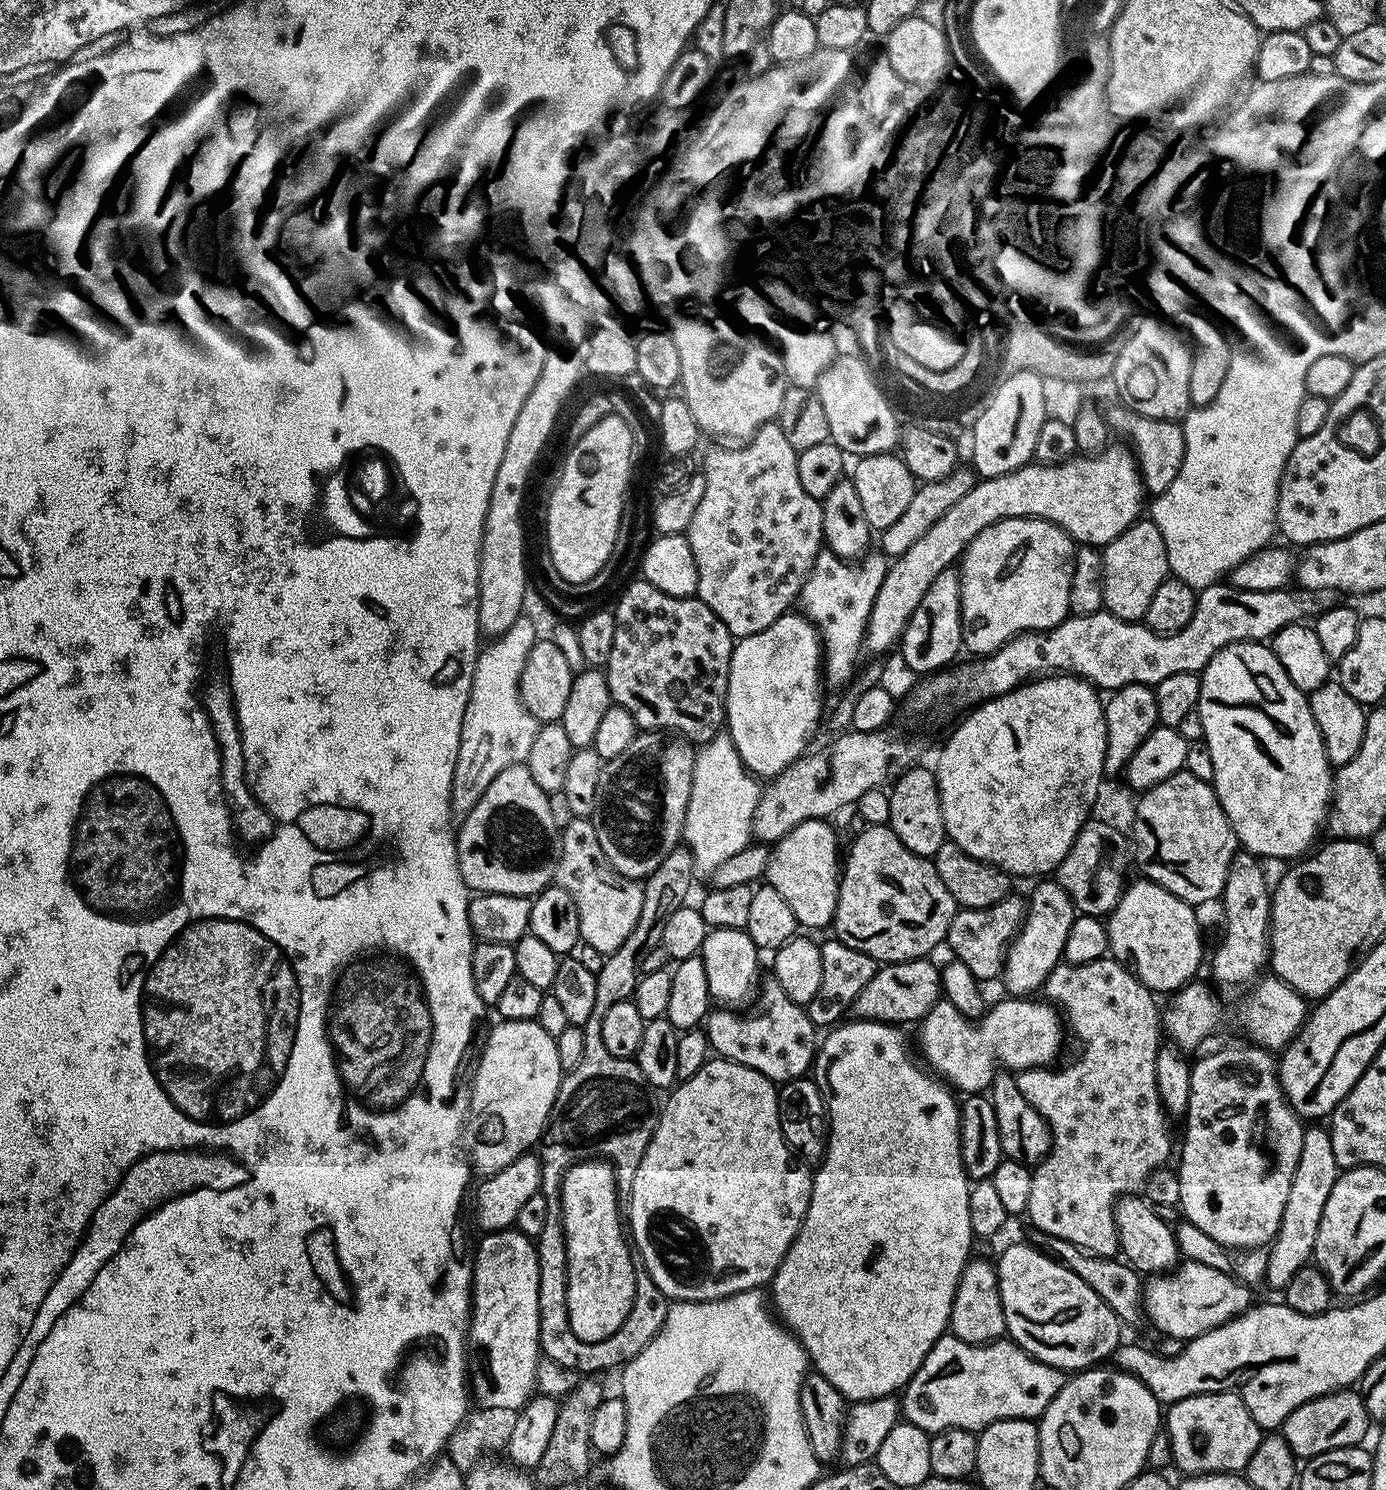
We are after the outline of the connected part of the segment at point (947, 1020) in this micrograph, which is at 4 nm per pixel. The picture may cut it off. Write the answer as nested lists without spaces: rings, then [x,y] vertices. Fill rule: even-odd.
[[[1016,998],[1002,1000],[991,1005],[978,1022],[973,1022],[958,1012],[949,1000],[941,999],[918,1024],[920,1048],[926,1064],[928,1059],[927,1067],[953,1089],[960,1089],[964,1094],[980,1094],[991,1087],[998,1066],[1021,1072],[1051,1065],[1057,1061],[1054,1059],[1062,1046],[1064,1024],[1059,1011],[1043,1003]]]

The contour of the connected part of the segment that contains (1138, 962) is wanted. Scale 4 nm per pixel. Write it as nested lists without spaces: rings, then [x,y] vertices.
[[[1147,878],[1133,879],[1125,888],[1118,906],[1107,917],[1108,951],[1111,959],[1130,969],[1153,993],[1169,992],[1175,994],[1197,979],[1196,971],[1200,963],[1205,963],[1204,944],[1200,941],[1200,920],[1196,917],[1197,909],[1187,904],[1182,898],[1167,892],[1160,884]]]

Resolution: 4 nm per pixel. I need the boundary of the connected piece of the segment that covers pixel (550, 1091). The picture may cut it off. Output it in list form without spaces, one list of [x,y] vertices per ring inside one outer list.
[[[500,1020],[497,1023],[497,1028],[489,1034],[488,1040],[490,1043],[486,1046],[486,1051],[482,1054],[482,1062],[480,1064],[480,1076],[475,1080],[474,1088],[474,1104],[478,1108],[482,1108],[482,1127],[479,1128],[476,1140],[472,1146],[472,1156],[470,1155],[470,1162],[473,1169],[480,1172],[479,1175],[489,1176],[496,1173],[498,1170],[504,1169],[520,1155],[523,1155],[545,1131],[547,1122],[551,1115],[553,1102],[556,1100],[557,1090],[560,1089],[560,1083],[563,1080],[563,1068],[558,1060],[558,1050],[555,1037],[546,1034],[546,1030],[542,1030],[542,1026],[537,1024],[535,1020],[523,1020],[522,1022],[514,1022],[513,1020]]]

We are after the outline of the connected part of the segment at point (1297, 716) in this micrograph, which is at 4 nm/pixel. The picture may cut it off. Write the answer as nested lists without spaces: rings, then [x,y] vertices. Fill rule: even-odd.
[[[1254,640],[1218,650],[1199,678],[1198,711],[1202,718],[1203,743],[1208,745],[1210,758],[1214,758],[1214,778],[1210,783],[1216,789],[1239,847],[1259,858],[1269,856],[1287,862],[1311,853],[1312,843],[1319,838],[1320,828],[1322,832],[1325,827],[1334,800],[1334,768],[1311,713],[1309,697],[1290,682],[1290,674],[1282,670],[1282,662],[1278,662],[1271,647]]]

